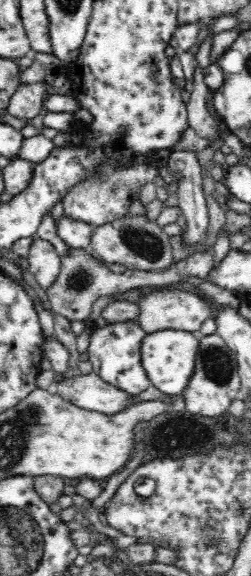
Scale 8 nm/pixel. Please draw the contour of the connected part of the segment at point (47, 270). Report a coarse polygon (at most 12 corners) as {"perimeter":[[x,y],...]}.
{"perimeter":[[43,239],[32,241],[27,270],[44,290],[60,275],[61,257]]}

